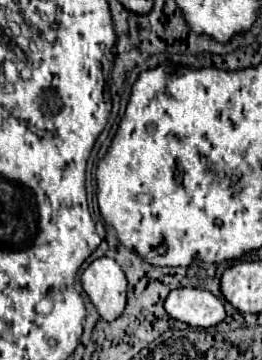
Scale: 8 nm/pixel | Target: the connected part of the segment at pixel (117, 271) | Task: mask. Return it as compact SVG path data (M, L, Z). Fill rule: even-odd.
M111 257L95 259L81 275L83 291L97 307L101 319L115 321L125 309L127 279L121 267Z

